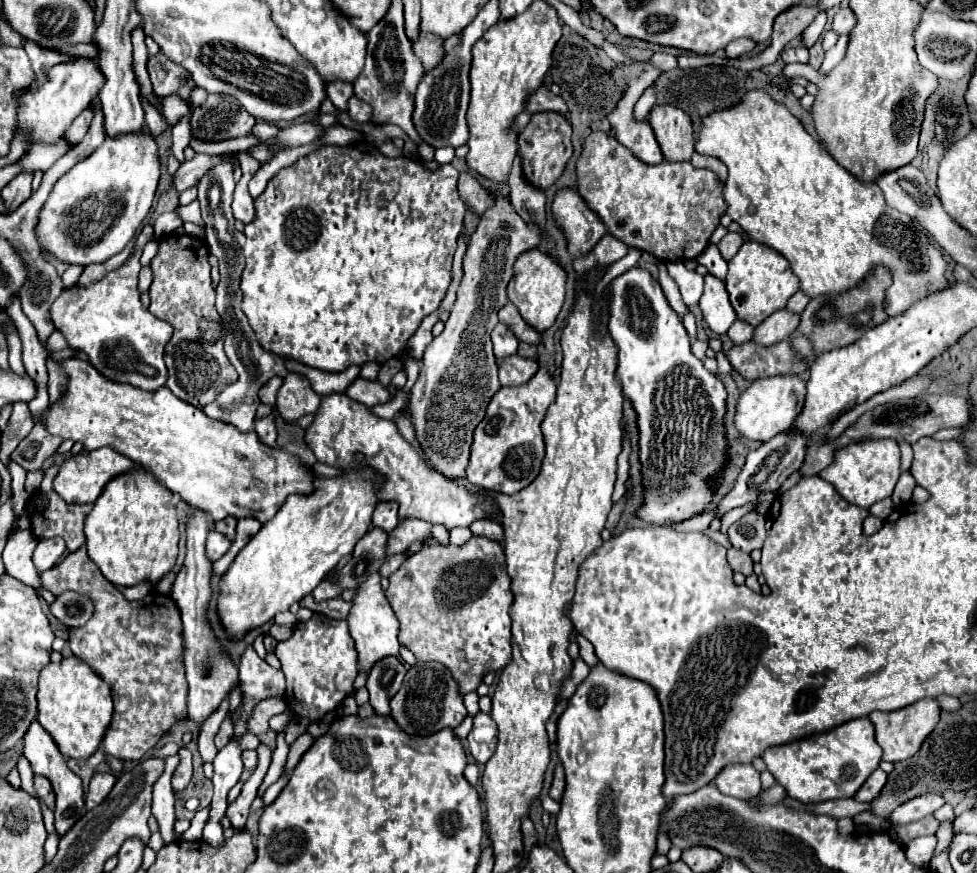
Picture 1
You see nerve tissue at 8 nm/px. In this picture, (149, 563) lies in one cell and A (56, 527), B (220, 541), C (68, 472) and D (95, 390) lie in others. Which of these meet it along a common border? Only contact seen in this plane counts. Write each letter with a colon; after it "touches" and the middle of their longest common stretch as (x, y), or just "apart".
A: touches (83, 527)
B: apart
C: touches (111, 479)
D: touches (155, 477)

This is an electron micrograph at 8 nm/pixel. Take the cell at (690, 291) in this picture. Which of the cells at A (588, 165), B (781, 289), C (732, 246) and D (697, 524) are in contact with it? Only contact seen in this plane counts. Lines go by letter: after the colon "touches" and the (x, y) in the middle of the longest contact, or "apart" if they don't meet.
A: touches (675, 260)
B: apart
C: apart
D: apart

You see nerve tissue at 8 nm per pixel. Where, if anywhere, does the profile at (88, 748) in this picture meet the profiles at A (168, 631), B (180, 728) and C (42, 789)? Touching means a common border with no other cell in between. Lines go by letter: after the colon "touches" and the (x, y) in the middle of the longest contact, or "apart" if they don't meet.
A: touches (110, 691)
B: apart
C: apart

